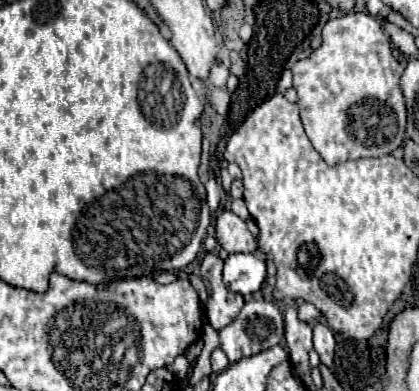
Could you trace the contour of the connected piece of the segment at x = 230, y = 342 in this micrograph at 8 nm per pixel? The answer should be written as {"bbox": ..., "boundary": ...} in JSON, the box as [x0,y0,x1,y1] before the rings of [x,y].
{"bbox":[220,298,284,364],"boundary":[[[252,298],[244,304],[238,318],[220,330],[220,348],[228,356],[230,364],[234,364],[240,358],[258,354],[266,348],[280,344],[282,338],[284,338],[284,316],[282,316],[282,312],[272,302],[266,302],[264,298]]]}

